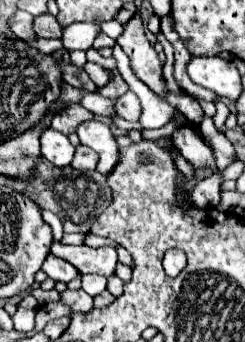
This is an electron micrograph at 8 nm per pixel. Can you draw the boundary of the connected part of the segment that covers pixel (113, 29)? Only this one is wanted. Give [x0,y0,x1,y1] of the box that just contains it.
[100,20,123,40]

